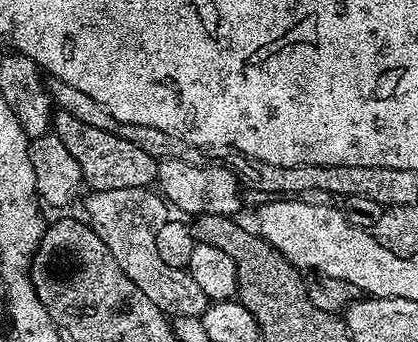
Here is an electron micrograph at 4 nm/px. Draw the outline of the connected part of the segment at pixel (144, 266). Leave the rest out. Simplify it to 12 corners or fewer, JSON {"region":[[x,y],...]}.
{"region":[[153,188],[94,191],[85,220],[120,271],[171,318],[208,304],[190,272],[168,267]]}

